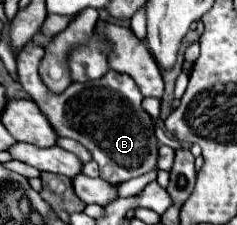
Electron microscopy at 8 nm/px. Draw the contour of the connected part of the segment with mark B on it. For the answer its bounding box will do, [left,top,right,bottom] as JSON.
[18,43,158,185]

